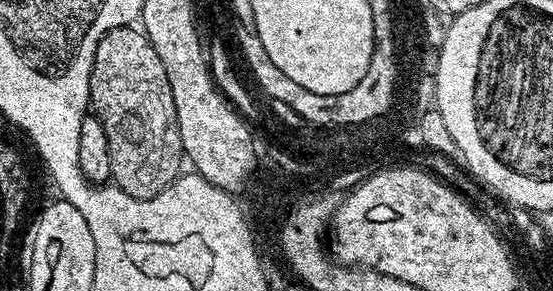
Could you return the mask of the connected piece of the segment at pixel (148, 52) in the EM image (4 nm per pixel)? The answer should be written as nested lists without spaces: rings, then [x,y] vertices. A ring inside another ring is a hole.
[[[132,24],[124,25],[118,29],[112,29],[107,31],[107,35],[103,35],[103,39],[99,39],[99,47],[95,47],[95,59],[93,60],[93,66],[91,67],[91,75],[87,78],[87,85],[89,85],[89,97],[93,100],[92,112],[99,118],[103,123],[103,131],[107,131],[107,151],[109,152],[109,158],[111,159],[111,171],[109,172],[112,184],[117,185],[127,195],[131,195],[135,199],[151,199],[155,195],[159,195],[167,188],[171,182],[177,180],[178,177],[182,176],[183,168],[181,169],[181,161],[183,165],[183,158],[185,157],[185,148],[181,142],[181,136],[179,135],[179,123],[177,122],[177,116],[175,115],[175,99],[171,99],[171,83],[167,83],[167,71],[163,71],[163,59],[159,59],[159,51],[155,51],[155,47],[149,42],[149,37],[140,28],[134,27]]]

